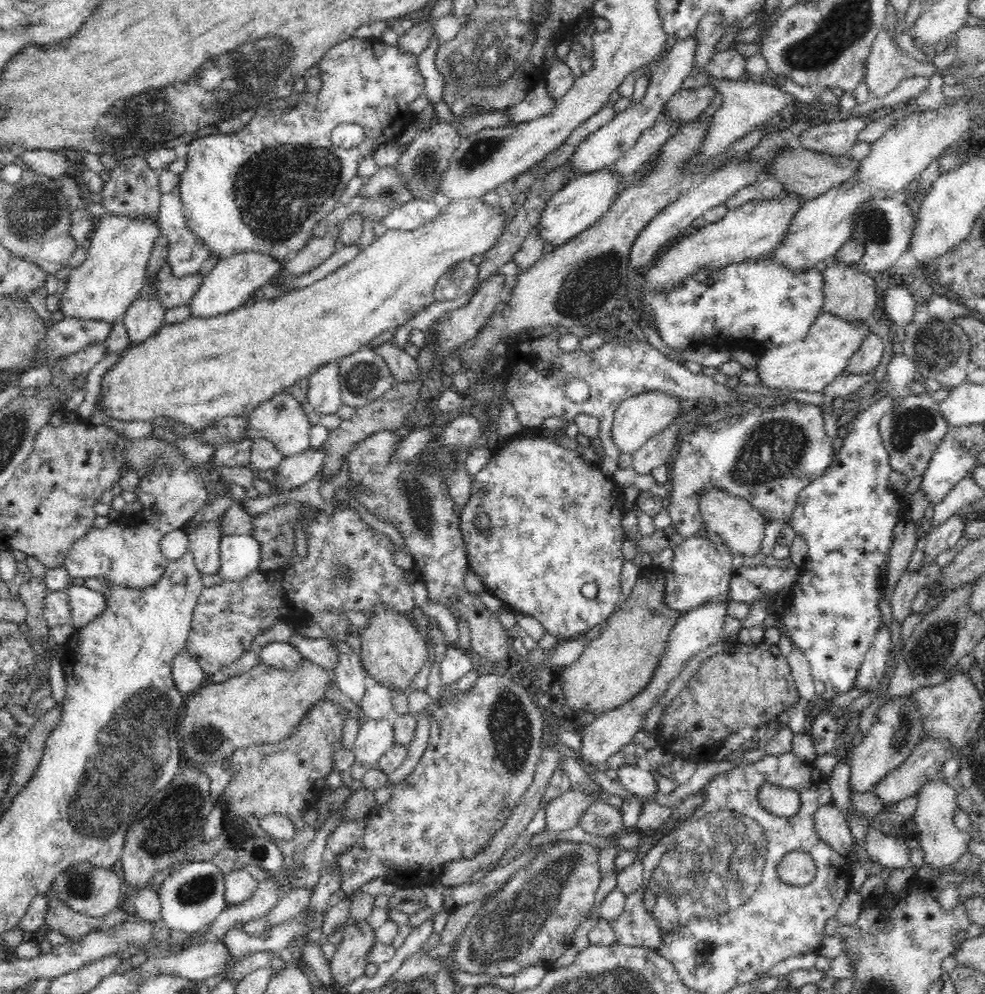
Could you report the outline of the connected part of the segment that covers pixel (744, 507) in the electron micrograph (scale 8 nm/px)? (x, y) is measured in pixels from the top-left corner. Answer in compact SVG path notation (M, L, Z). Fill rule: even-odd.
M712 488L700 502L700 513L703 523L710 528L712 534L720 535L724 543L730 547L732 556L738 561L747 562L760 552L760 544L764 536L765 518L753 505L744 498L727 494L718 488Z

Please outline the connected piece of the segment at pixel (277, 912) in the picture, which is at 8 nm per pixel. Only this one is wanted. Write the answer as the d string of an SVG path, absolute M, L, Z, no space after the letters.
M304 884L298 886L282 895L274 908L268 912L266 917L271 927L276 927L292 920L298 914L304 912L310 906L312 890Z

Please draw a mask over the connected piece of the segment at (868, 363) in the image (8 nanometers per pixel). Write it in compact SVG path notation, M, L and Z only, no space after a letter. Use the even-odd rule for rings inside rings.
M870 333L864 340L862 346L858 348L858 352L852 355L845 371L848 374L868 374L872 370L876 370L876 366L880 364L883 352L886 350L886 344L882 338L875 333Z

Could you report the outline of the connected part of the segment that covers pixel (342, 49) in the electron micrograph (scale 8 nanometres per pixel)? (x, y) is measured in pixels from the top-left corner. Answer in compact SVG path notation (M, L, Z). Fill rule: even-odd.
M352 38L342 41L340 44L333 46L325 55L324 60L321 60L319 65L319 76L322 81L322 89L317 94L304 92L298 94L293 92L291 96L282 99L275 99L267 103L263 108L255 110L254 116L250 122L236 134L210 134L204 138L196 138L188 144L186 154L187 164L184 172L181 174L179 192L183 204L183 211L186 219L186 226L190 232L194 233L202 243L206 245L210 256L224 260L232 254L240 252L259 252L273 256L276 260L285 262L290 256L302 250L311 238L311 233L316 224L324 218L334 204L344 197L344 189L346 185L357 174L360 161L370 153L374 154L378 147L381 147L386 142L386 134L382 134L382 124L386 122L388 126L394 126L394 122L400 120L400 100L416 100L425 94L425 83L420 69L418 69L418 55L412 55L402 51L395 46L389 46L380 38ZM340 124L359 124L364 129L364 142L360 142L358 146L352 148L344 148L334 146L331 142L331 130Z

